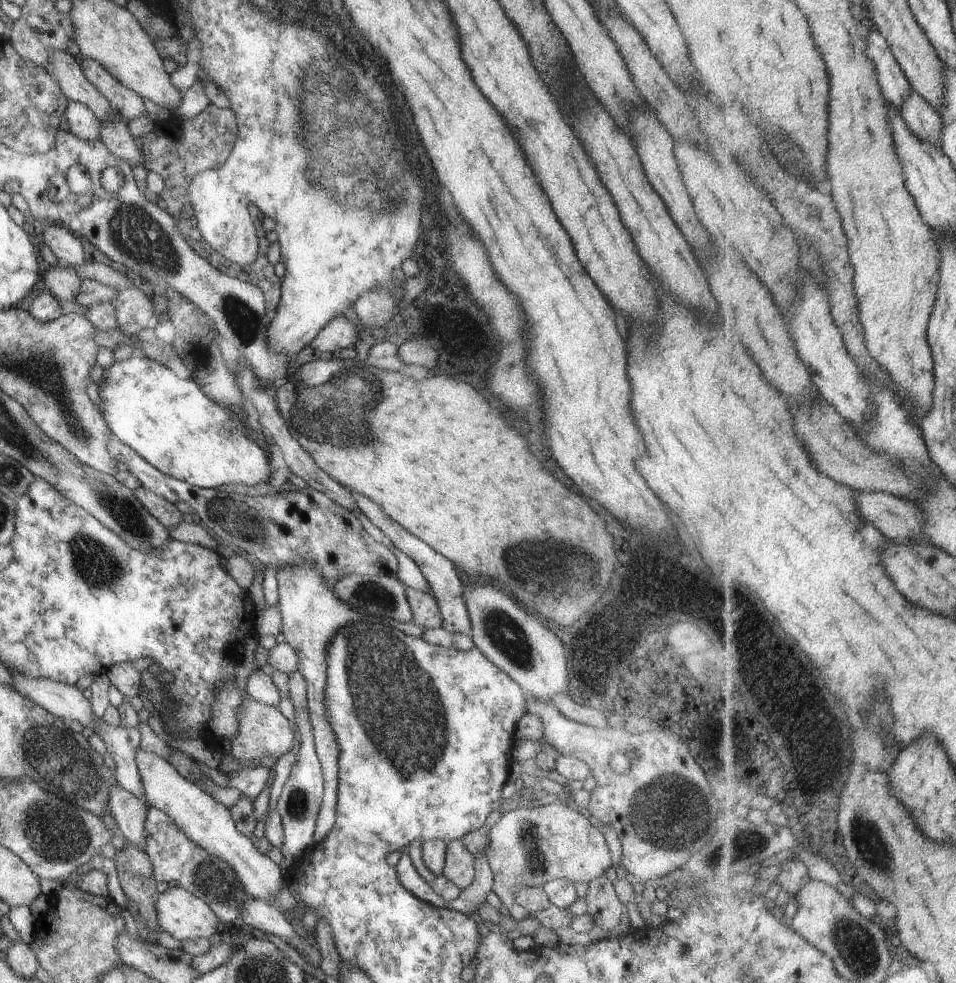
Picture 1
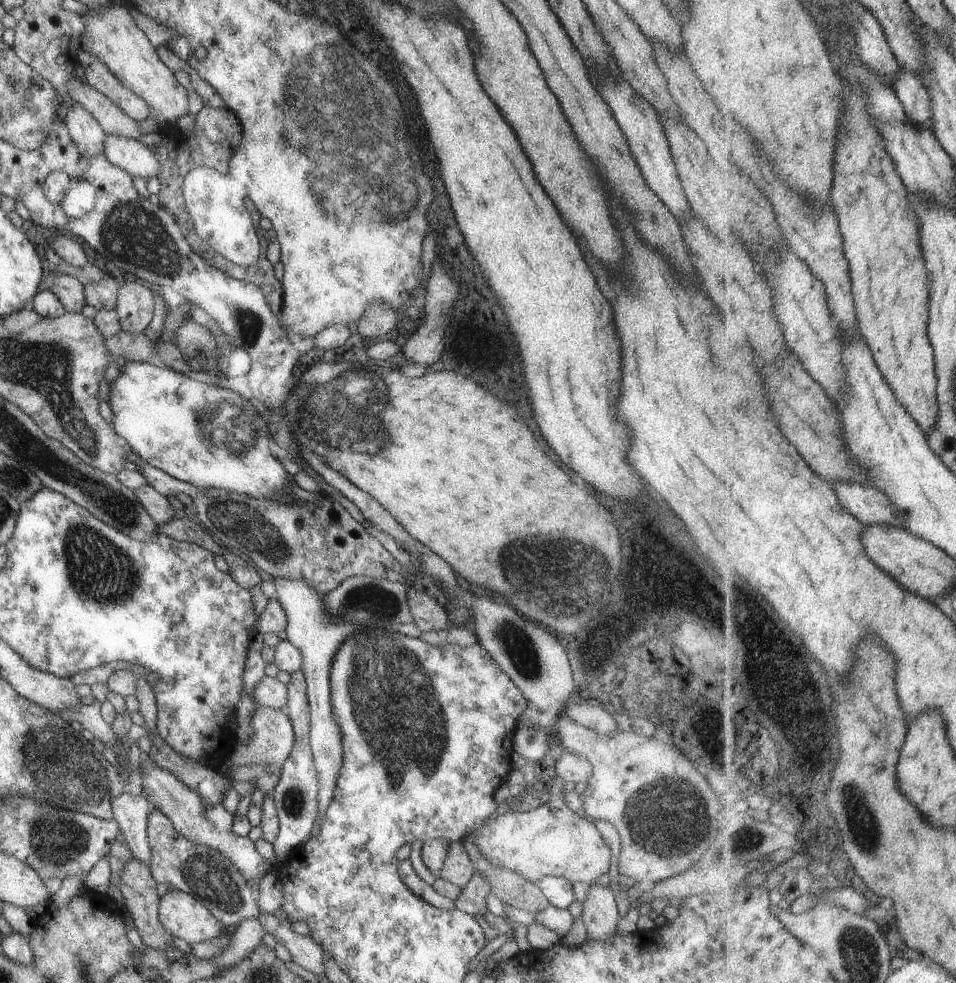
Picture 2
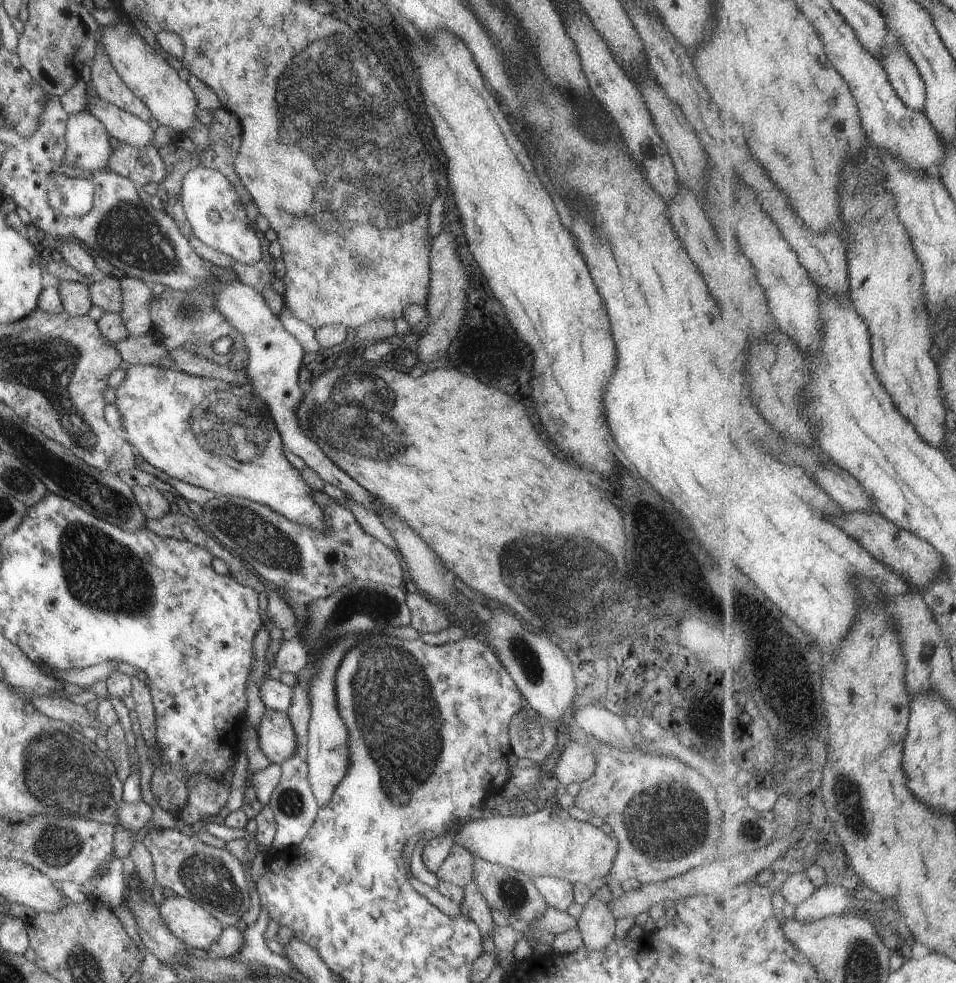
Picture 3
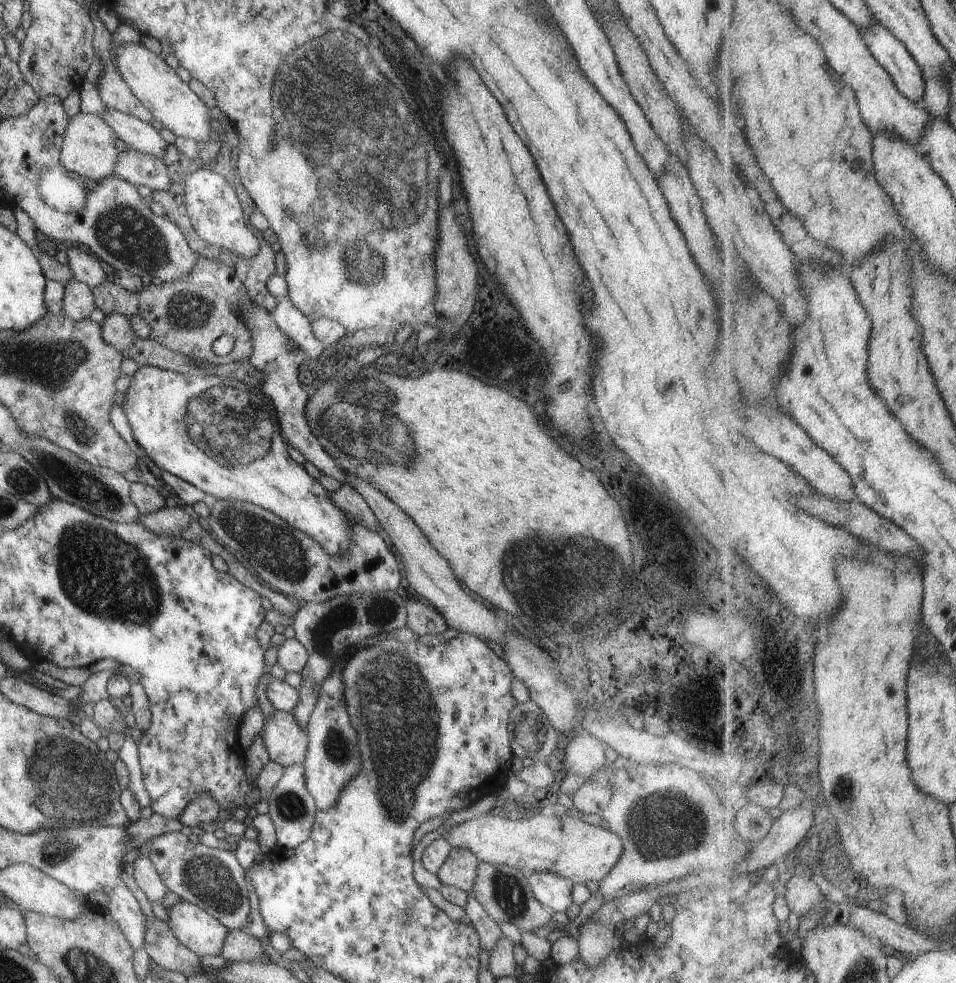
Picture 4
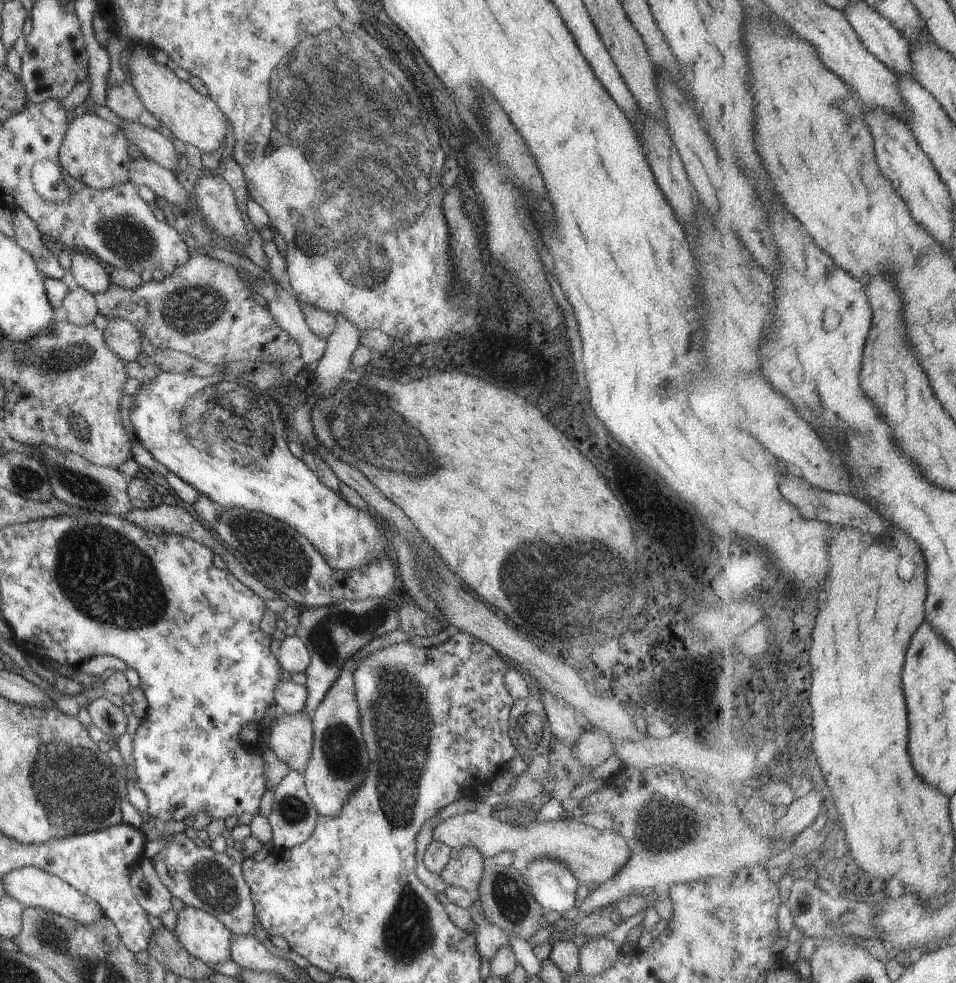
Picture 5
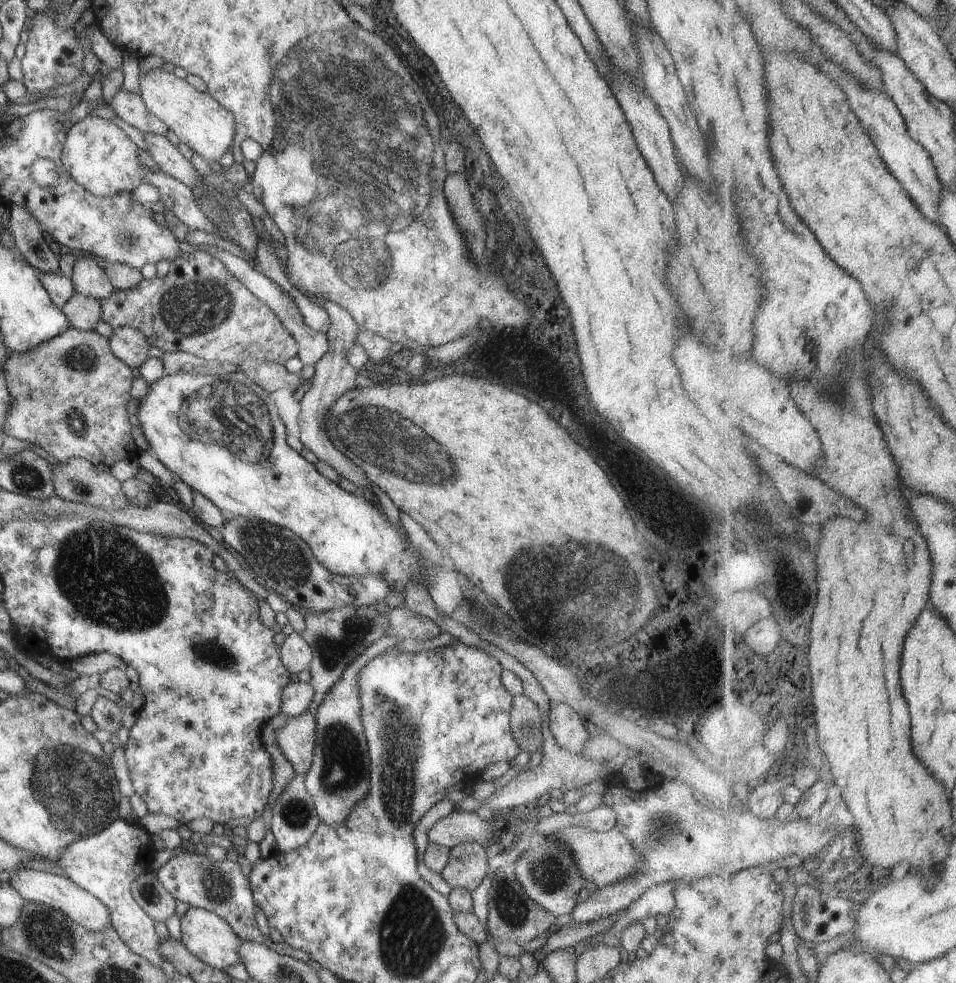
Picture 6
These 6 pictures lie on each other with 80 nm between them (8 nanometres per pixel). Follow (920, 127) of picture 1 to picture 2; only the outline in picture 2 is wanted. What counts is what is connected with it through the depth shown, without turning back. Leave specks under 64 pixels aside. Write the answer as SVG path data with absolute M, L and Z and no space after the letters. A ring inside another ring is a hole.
M900 68L898 81L893 88L903 103L908 119L914 125L927 127L933 132L932 100L930 92L925 88L921 78Z

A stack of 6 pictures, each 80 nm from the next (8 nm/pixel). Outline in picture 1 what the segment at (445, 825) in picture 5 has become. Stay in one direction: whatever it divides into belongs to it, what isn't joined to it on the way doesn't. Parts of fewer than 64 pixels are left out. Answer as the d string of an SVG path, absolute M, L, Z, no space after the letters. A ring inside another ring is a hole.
M558 800L548 805L534 804L531 806L523 806L502 813L499 819L491 826L487 844L484 848L484 854L493 872L501 872L507 878L507 884L493 884L491 890L499 896L501 904L504 908L509 909L513 904L511 894L519 888L519 886L542 886L547 881L553 879L565 879L574 882L585 882L588 884L590 880L602 875L611 865L611 854L603 833L600 829L589 823L579 810L571 804L563 805Z

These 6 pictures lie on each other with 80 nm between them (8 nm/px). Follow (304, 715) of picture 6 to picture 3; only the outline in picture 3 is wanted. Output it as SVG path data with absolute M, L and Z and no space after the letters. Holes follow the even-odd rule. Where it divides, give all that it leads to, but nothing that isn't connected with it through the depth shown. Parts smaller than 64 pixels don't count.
M266 708L255 729L259 748L269 763L280 766L295 752L297 740L286 712Z

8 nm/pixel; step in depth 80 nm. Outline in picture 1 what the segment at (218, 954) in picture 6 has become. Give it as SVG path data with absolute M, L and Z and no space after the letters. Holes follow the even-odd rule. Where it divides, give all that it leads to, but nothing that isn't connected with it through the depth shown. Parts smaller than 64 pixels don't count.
M179 885L167 887L165 891L155 895L155 916L160 930L182 941L201 937L207 939L217 930L218 918L200 898L193 896Z

